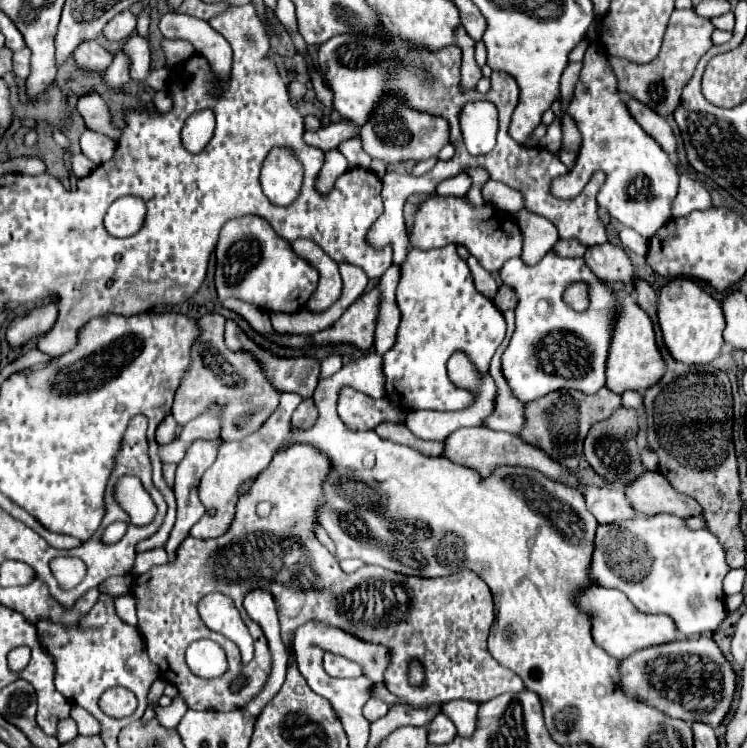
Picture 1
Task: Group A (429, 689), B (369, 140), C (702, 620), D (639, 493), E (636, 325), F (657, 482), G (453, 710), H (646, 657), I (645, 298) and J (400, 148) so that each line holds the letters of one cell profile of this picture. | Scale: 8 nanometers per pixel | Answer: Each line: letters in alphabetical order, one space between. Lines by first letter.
A
B J
C
D F
E
G
H
I

